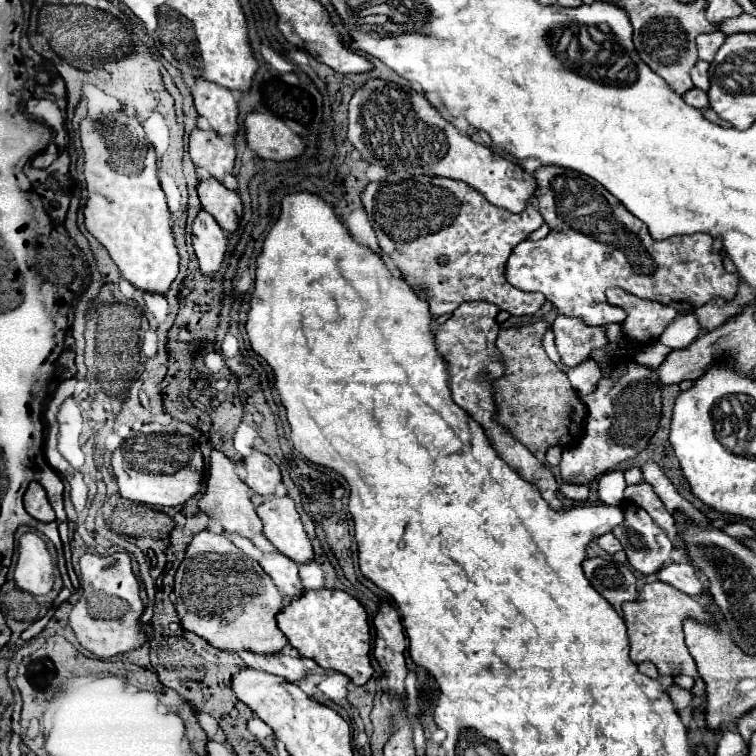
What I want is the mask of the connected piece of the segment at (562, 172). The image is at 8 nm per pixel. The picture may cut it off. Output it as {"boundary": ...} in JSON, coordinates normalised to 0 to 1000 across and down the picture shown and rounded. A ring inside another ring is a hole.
{"boundary":[[[717,218],[706,229],[709,237],[709,274],[728,300],[728,308],[714,319],[693,319],[677,329],[669,351],[669,369],[675,377],[690,385],[712,385],[722,390],[733,406],[749,419],[767,419],[778,430],[820,427],[823,411],[802,401],[802,382],[817,380],[839,393],[870,398],[894,406],[897,414],[910,414],[931,403],[937,396],[952,390],[968,396],[976,377],[976,364],[960,361],[955,340],[944,332],[944,316],[937,308],[918,308],[902,313],[886,313],[876,319],[860,316],[854,298],[833,284],[817,263],[812,263],[794,242],[767,234],[762,226],[751,226],[738,218]]]}

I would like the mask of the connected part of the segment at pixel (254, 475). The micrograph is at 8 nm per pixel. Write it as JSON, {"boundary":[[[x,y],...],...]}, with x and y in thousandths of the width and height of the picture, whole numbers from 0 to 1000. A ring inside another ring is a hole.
{"boundary":[[[336,597],[331,604],[320,607],[320,618],[323,618],[320,636],[336,652],[349,657],[362,655],[365,642],[370,639],[370,620],[354,602]]]}

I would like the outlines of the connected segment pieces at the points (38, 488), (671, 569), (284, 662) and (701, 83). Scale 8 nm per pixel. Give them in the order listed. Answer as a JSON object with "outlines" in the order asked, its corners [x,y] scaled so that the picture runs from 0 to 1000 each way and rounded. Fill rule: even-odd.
{"outlines":[[[[48,636],[40,639],[40,644],[34,647],[32,673],[34,673],[42,684],[48,684],[48,687],[53,687],[53,689],[58,689],[58,692],[66,692],[66,689],[74,687],[74,681],[71,681],[71,676],[69,676],[69,668],[66,668],[66,663],[63,663],[63,655],[61,655],[58,644],[56,644],[53,639],[48,639]]],[[[884,745],[876,747],[865,763],[870,769],[878,769],[899,782],[905,782],[913,790],[923,790],[929,784],[931,769],[926,766],[926,761],[921,758],[921,753],[913,745]]],[[[328,861],[328,866],[336,869],[336,874],[333,874],[336,882],[349,885],[354,890],[362,890],[368,896],[376,896],[378,901],[392,901],[392,898],[397,898],[402,893],[402,882],[399,882],[397,872],[384,869],[376,861],[360,864],[360,866],[344,866],[344,864]]],[[[921,81],[921,86],[913,94],[913,102],[915,102],[918,115],[923,115],[929,120],[934,120],[934,115],[937,115],[937,89],[939,86],[934,81]]]]}

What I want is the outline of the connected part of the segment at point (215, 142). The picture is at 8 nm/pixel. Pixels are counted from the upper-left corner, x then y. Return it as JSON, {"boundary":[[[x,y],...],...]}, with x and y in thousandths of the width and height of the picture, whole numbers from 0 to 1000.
{"boundary":[[[257,168],[249,181],[249,202],[265,231],[294,237],[310,224],[310,192],[286,173]]]}

